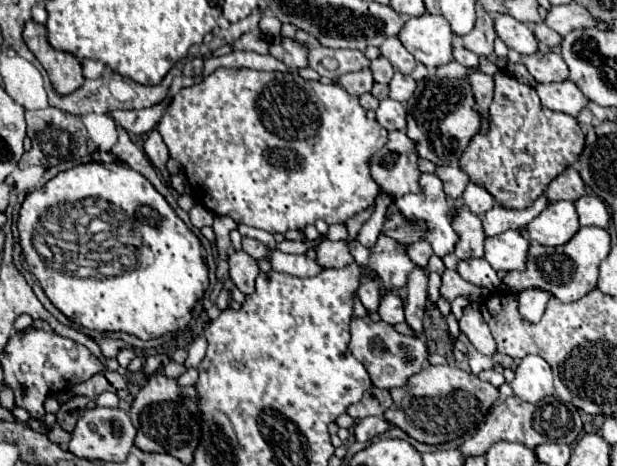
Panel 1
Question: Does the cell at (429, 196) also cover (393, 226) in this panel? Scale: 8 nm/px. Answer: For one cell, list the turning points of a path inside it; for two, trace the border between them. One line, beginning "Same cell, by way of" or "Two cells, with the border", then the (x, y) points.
Two cells, with the border (397, 210), (400, 210), (403, 214), (406, 214), (407, 218), (422, 220), (423, 222), (427, 223), (426, 240)

